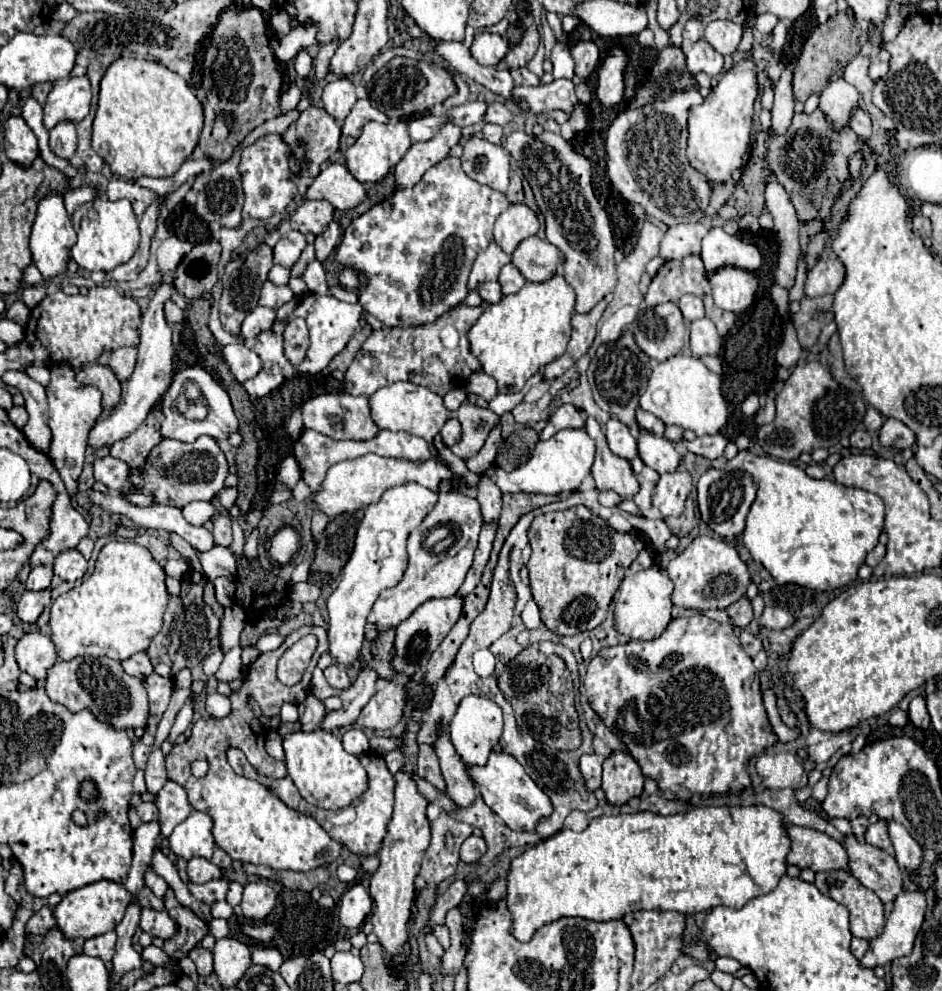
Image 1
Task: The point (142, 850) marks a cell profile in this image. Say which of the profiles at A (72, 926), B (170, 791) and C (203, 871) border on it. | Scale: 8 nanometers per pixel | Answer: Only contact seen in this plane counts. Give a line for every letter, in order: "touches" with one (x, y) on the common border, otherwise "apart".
A: touches (129, 890)
B: touches (159, 828)
C: apart

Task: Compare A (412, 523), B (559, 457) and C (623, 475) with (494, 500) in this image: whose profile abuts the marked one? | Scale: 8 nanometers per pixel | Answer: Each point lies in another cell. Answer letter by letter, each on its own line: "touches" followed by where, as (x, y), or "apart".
A: apart
B: touches (494, 482)
C: apart

